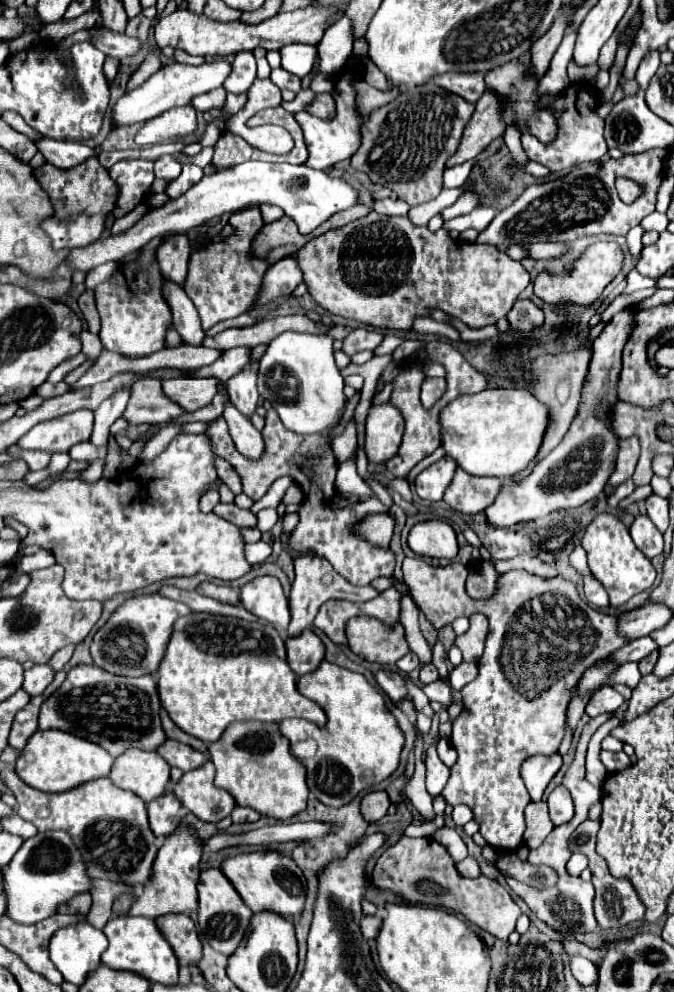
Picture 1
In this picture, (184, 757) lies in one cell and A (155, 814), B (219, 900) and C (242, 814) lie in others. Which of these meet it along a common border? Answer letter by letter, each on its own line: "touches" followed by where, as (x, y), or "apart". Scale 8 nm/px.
A: apart
B: apart
C: apart

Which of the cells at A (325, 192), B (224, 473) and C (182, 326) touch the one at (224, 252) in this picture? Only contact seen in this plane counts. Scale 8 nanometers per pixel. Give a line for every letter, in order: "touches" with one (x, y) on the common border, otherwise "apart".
A: touches (244, 208)
B: apart
C: touches (195, 308)

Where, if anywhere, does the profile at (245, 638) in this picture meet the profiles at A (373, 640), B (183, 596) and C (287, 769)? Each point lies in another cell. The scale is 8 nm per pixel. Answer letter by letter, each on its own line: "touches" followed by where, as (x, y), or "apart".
A: apart
B: touches (225, 615)
C: touches (242, 719)

